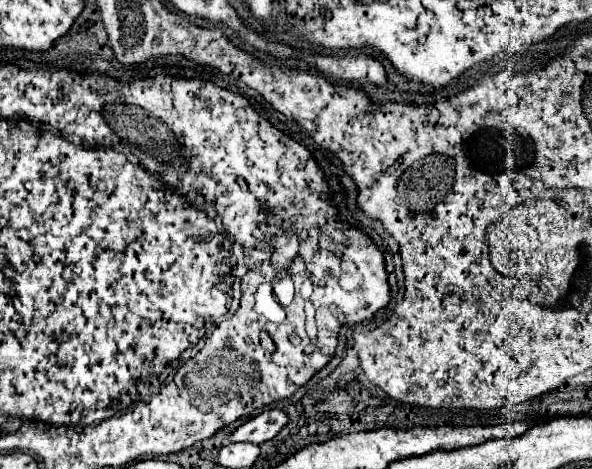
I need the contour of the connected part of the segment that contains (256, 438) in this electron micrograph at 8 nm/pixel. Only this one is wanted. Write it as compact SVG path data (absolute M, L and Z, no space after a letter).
M272 408L272 410L264 410L258 416L250 418L248 422L240 424L232 434L230 434L230 442L250 442L250 444L262 444L266 440L272 440L282 426L288 422L286 412Z

